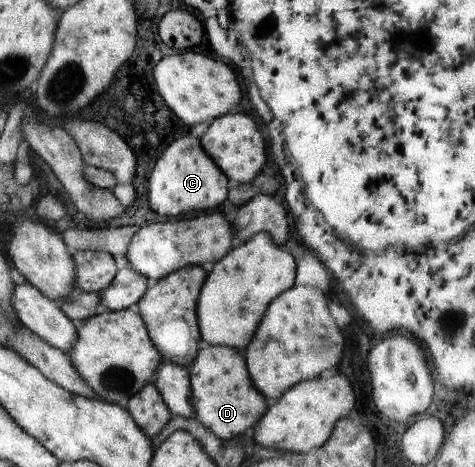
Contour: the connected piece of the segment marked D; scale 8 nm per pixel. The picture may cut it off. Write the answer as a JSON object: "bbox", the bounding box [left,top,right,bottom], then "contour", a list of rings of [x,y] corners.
{"bbox":[190,344,265,441],"contour":[[[202,344],[193,361],[190,371],[191,396],[194,418],[217,438],[230,441],[236,436],[249,434],[249,428],[265,414],[265,398],[255,390],[249,380],[249,372],[243,352],[225,345]]]}

